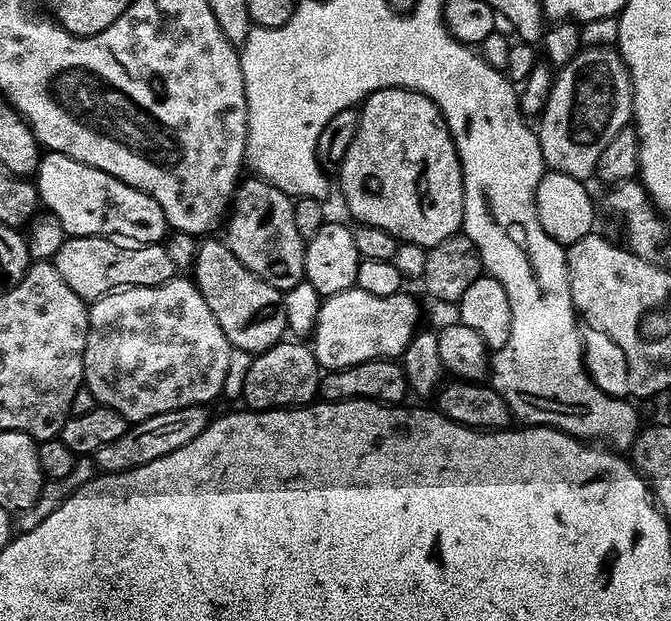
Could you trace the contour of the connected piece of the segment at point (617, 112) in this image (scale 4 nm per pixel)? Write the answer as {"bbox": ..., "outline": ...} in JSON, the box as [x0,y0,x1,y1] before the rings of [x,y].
{"bbox":[538,47,632,181],"outline":[[[581,47],[570,63],[555,73],[552,93],[544,104],[538,135],[545,165],[587,181],[596,171],[598,154],[632,120],[632,79],[615,47]]]}

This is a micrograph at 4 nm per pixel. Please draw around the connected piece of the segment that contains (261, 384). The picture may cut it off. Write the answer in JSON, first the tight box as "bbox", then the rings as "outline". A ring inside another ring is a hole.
{"bbox":[244,338,322,409],"outline":[[[285,338],[270,350],[255,353],[251,360],[252,365],[244,372],[244,400],[249,409],[299,408],[317,399],[322,369],[307,343]]]}

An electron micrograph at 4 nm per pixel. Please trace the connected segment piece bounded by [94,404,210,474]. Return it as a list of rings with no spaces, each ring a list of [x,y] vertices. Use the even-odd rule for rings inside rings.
[[[195,404],[166,414],[154,414],[154,418],[133,423],[126,430],[126,434],[122,434],[122,438],[110,442],[110,446],[102,446],[102,450],[94,453],[94,463],[104,474],[125,472],[138,466],[146,466],[146,462],[154,462],[166,454],[174,454],[174,450],[186,446],[186,442],[194,442],[194,438],[198,438],[198,434],[206,430],[210,422],[208,411],[205,405]]]

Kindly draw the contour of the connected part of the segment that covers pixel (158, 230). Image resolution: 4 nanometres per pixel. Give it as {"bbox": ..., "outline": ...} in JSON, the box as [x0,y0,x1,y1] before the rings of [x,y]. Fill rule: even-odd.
{"bbox":[34,151,169,246],"outline":[[[45,151],[41,155],[34,183],[41,205],[56,215],[68,236],[106,236],[139,246],[161,243],[169,235],[162,206],[150,194],[61,152]]]}

